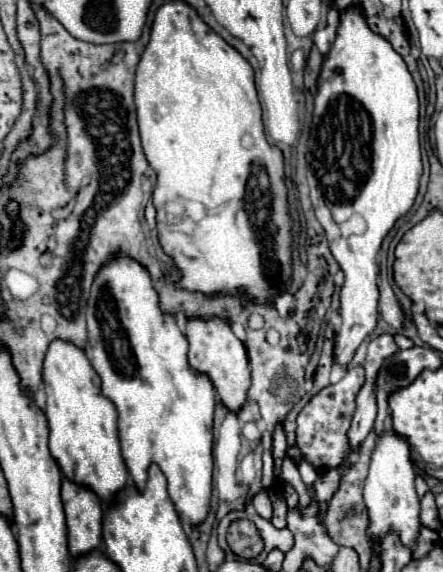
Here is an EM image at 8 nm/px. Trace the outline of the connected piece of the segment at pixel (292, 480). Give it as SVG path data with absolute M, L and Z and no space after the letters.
M285 458L285 460L283 460L281 478L283 478L283 482L291 484L291 486L297 490L297 494L299 494L299 506L301 506L301 508L303 508L305 504L309 504L309 498L311 498L311 496L309 496L309 492L307 492L303 480L301 480L301 476L299 476L297 464L295 464L291 458Z

